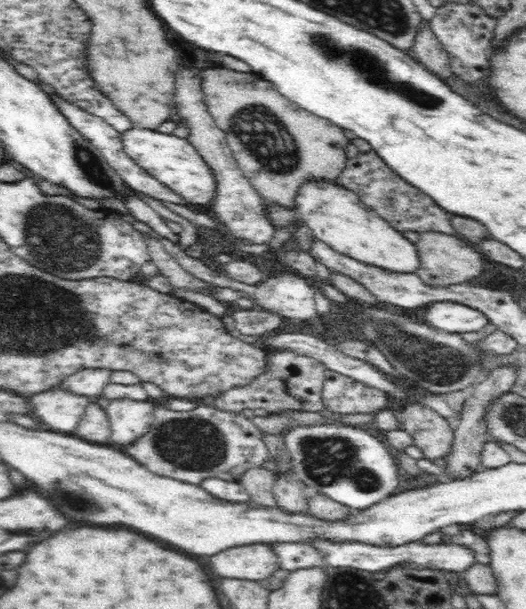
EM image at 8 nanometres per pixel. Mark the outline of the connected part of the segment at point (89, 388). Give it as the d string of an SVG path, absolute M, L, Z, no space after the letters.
M88 368L64 379L64 388L78 395L92 397L102 394L103 389L112 383L114 369Z

